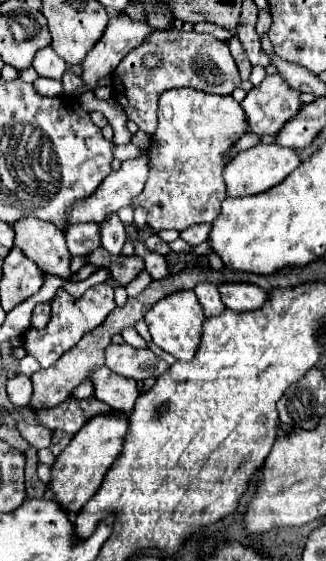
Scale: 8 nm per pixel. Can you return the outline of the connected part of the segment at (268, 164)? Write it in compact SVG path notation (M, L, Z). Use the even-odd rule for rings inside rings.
M257 144L241 154L237 154L223 170L223 180L227 190L227 196L243 197L261 194L275 184L279 184L283 178L287 178L297 166L299 166L299 156L291 148L281 148L277 144Z

